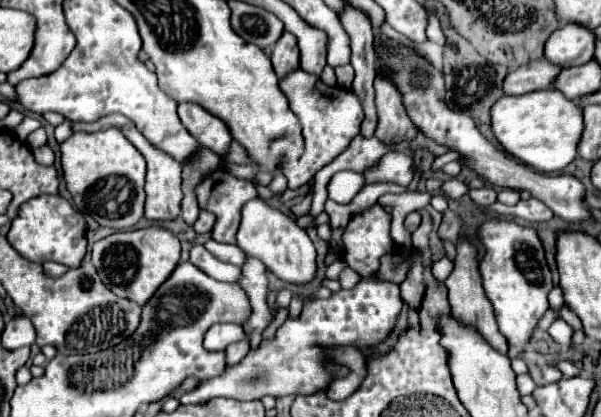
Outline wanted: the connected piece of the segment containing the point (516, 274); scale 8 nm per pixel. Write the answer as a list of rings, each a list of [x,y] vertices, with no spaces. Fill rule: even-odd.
[[[489,220],[481,226],[479,232],[485,254],[481,258],[481,276],[487,298],[495,308],[501,334],[509,344],[509,358],[515,358],[525,352],[525,346],[531,342],[533,330],[541,316],[549,310],[547,294],[553,288],[551,272],[545,262],[543,246],[535,230],[521,228],[515,222]]]

